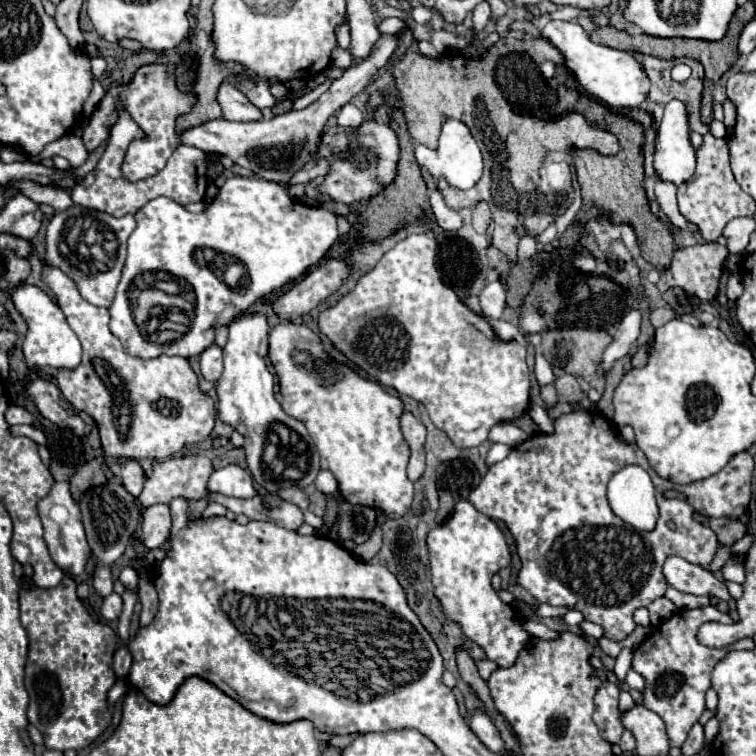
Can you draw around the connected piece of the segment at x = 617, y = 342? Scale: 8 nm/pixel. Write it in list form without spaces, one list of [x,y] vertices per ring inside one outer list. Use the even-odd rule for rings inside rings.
[[[633,307],[623,317],[623,321],[621,321],[621,325],[619,325],[619,329],[617,329],[613,341],[611,341],[611,345],[605,349],[599,371],[609,371],[617,359],[625,357],[629,353],[631,345],[637,341],[639,333],[641,333],[641,311]]]

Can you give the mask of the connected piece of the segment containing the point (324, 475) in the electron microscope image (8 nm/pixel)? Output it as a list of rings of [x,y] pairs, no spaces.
[[[321,469],[319,475],[317,475],[317,479],[315,479],[315,485],[323,493],[329,493],[329,495],[335,495],[337,493],[337,479],[335,479],[335,475],[331,471]]]

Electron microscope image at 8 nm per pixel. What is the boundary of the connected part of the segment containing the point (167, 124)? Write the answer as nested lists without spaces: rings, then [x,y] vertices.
[[[149,63],[141,65],[129,83],[111,83],[103,101],[95,107],[85,131],[83,131],[83,143],[89,153],[93,153],[101,143],[109,139],[109,129],[117,123],[119,111],[127,111],[133,121],[143,129],[143,139],[133,139],[125,151],[125,159],[121,163],[121,175],[127,181],[141,181],[147,177],[157,175],[169,155],[175,151],[175,121],[179,115],[191,113],[193,105],[197,103],[197,95],[193,91],[179,91],[177,77],[175,77],[175,65],[169,63]]]

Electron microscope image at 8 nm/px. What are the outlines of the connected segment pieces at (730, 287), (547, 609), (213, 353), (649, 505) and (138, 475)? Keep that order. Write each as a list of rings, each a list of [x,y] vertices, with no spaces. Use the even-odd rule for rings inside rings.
[[[731,273],[731,275],[729,275],[729,281],[727,281],[727,297],[729,297],[731,301],[735,301],[735,299],[737,299],[741,293],[743,293],[741,279],[739,279],[739,275]]]
[[[539,605],[537,607],[537,613],[541,615],[541,617],[559,617],[559,615],[565,615],[565,613],[569,613],[571,609],[569,607],[551,607],[551,605]]]
[[[209,345],[201,355],[199,355],[199,365],[201,365],[201,375],[209,381],[217,381],[221,377],[221,367],[223,367],[223,357],[221,357],[221,347],[219,345]]]
[[[629,465],[621,469],[611,481],[607,491],[609,505],[617,517],[637,527],[637,531],[651,531],[659,517],[655,503],[653,483],[645,469]]]
[[[123,461],[121,463],[121,481],[123,481],[123,487],[133,495],[137,497],[143,489],[143,481],[145,481],[145,475],[143,475],[143,469],[137,461]]]

